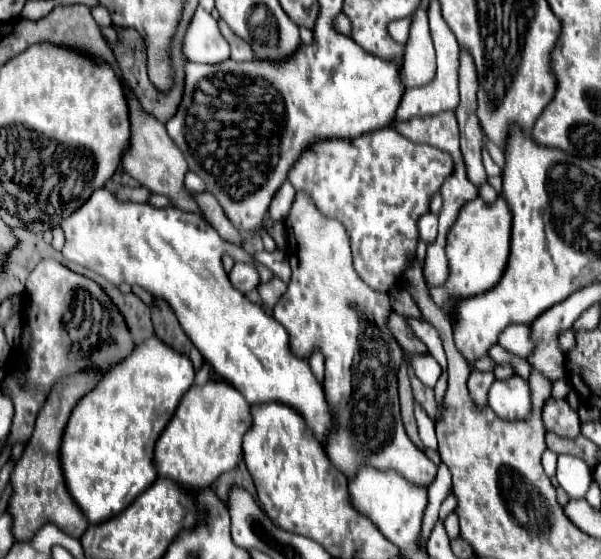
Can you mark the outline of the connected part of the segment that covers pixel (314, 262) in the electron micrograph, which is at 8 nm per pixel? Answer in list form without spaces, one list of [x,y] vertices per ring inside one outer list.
[[[296,194],[292,210],[286,220],[288,232],[288,260],[292,266],[292,280],[286,294],[274,308],[274,318],[286,328],[290,338],[290,348],[298,358],[310,358],[314,350],[320,350],[326,364],[324,394],[330,410],[334,410],[334,430],[326,438],[324,450],[328,460],[346,476],[354,478],[360,464],[378,468],[378,470],[396,470],[416,486],[428,486],[436,478],[436,464],[412,444],[408,438],[398,406],[398,380],[396,372],[402,362],[402,348],[392,338],[386,328],[386,318],[390,314],[388,294],[376,292],[352,266],[350,242],[344,226],[338,220],[322,218],[318,208],[304,194]]]

